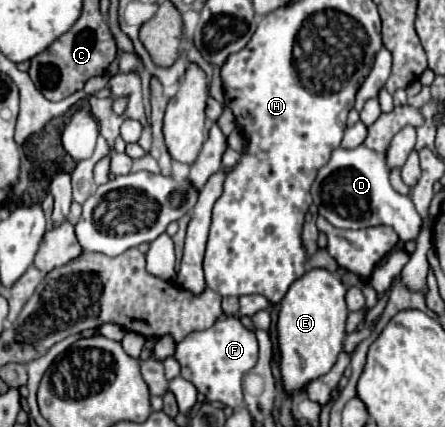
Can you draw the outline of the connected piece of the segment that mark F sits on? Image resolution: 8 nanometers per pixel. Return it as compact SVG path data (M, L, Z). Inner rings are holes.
M223 316L211 328L191 332L185 336L175 350L175 358L181 364L181 376L195 384L195 388L207 396L209 402L221 402L233 410L243 406L241 378L257 364L257 338L249 332L235 316Z

